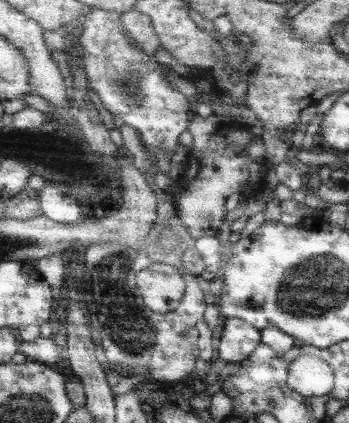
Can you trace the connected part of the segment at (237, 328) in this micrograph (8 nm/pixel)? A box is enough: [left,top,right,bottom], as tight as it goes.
[216,319,260,363]

